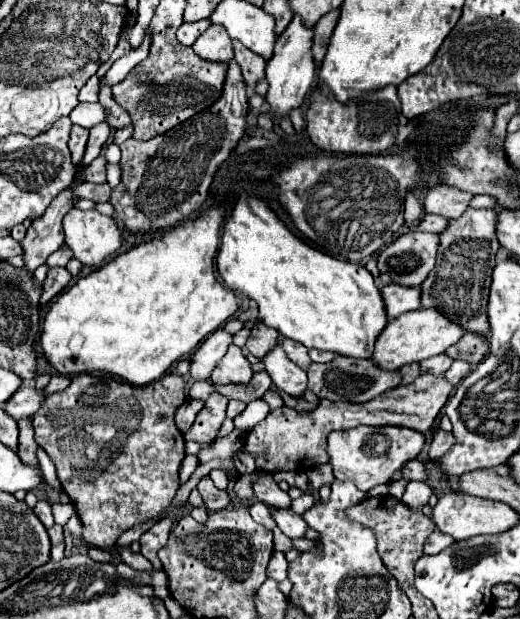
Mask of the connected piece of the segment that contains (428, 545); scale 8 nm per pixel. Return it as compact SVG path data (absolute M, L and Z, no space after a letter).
M433 531L429 535L429 539L425 541L425 555L435 555L439 551L443 551L445 547L449 547L453 543L453 537L441 533L441 531Z

